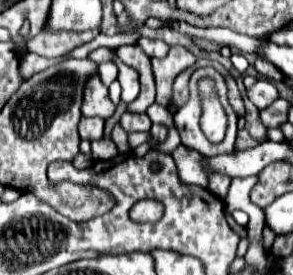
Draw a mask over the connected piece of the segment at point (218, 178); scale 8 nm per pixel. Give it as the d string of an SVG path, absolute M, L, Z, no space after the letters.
M208 171L208 187L206 189L210 189L210 193L216 195L218 199L224 199L228 193L230 181L232 181L232 177L228 177L228 175L218 175L218 173Z

